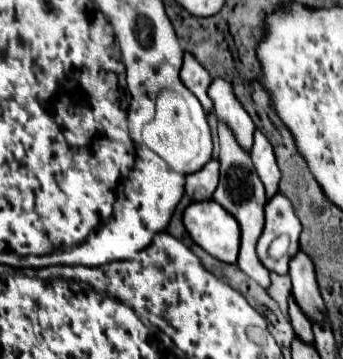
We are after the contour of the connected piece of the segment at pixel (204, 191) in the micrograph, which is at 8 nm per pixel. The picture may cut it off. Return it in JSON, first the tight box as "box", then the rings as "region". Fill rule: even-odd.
{"box":[186,160,220,200],"region":[[[210,160],[200,172],[186,176],[186,194],[192,196],[192,200],[210,200],[220,176],[220,164],[218,160]]]}

